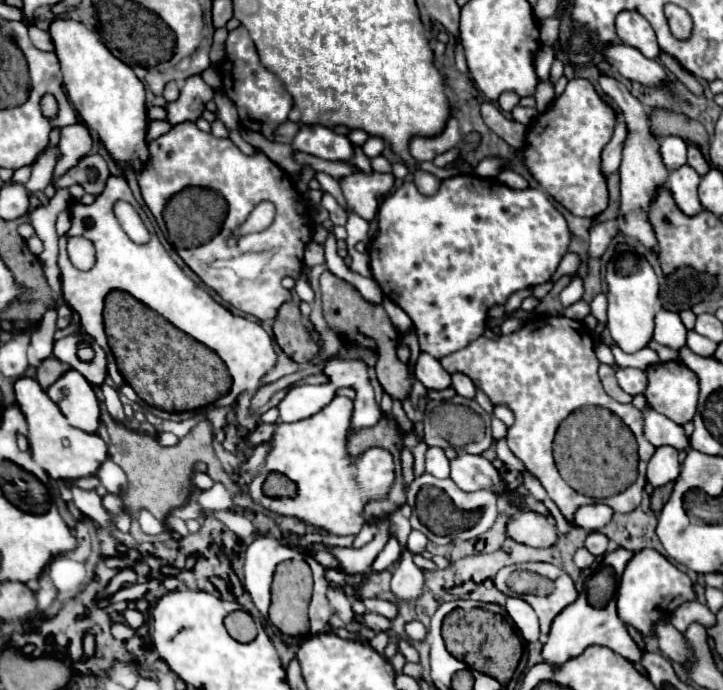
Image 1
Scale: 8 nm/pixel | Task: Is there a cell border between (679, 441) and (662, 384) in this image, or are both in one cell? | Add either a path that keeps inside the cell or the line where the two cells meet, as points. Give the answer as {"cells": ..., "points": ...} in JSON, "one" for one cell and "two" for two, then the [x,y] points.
{"cells":"two","points":[[647,407],[663,414],[672,422],[683,426]]}

